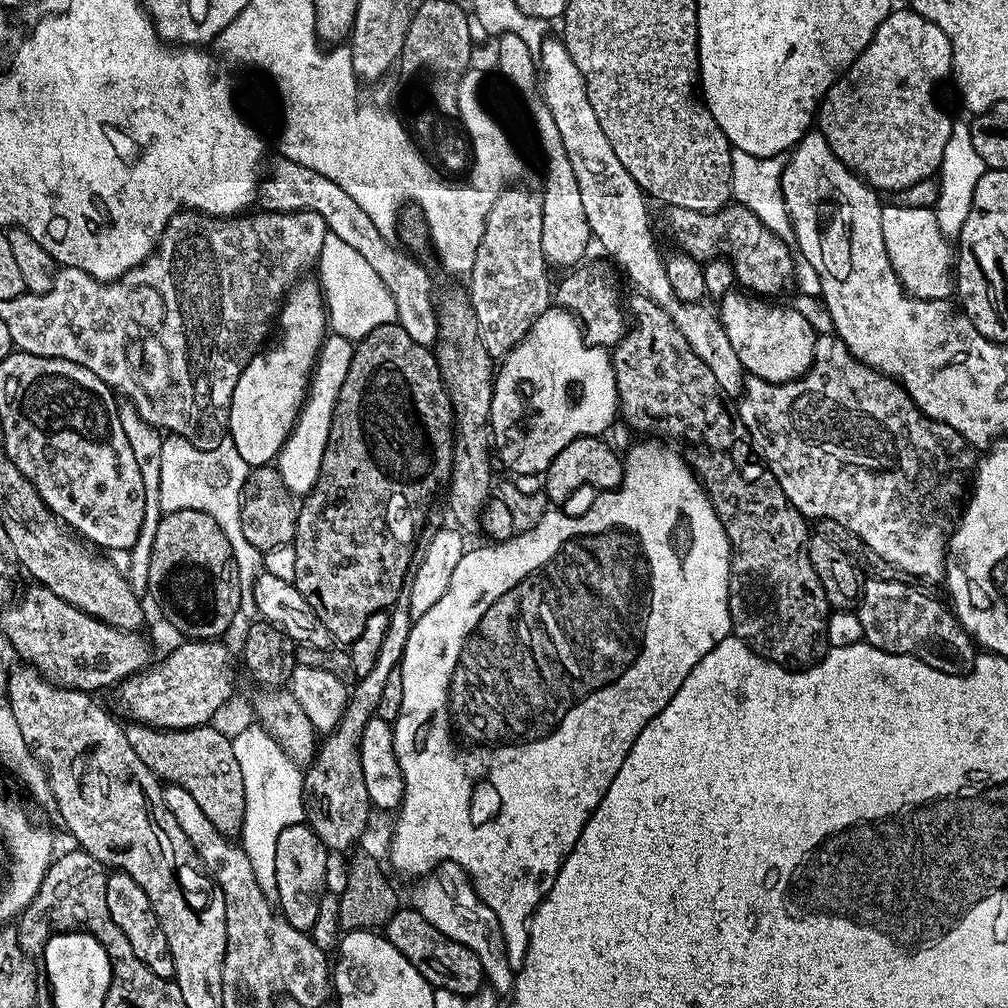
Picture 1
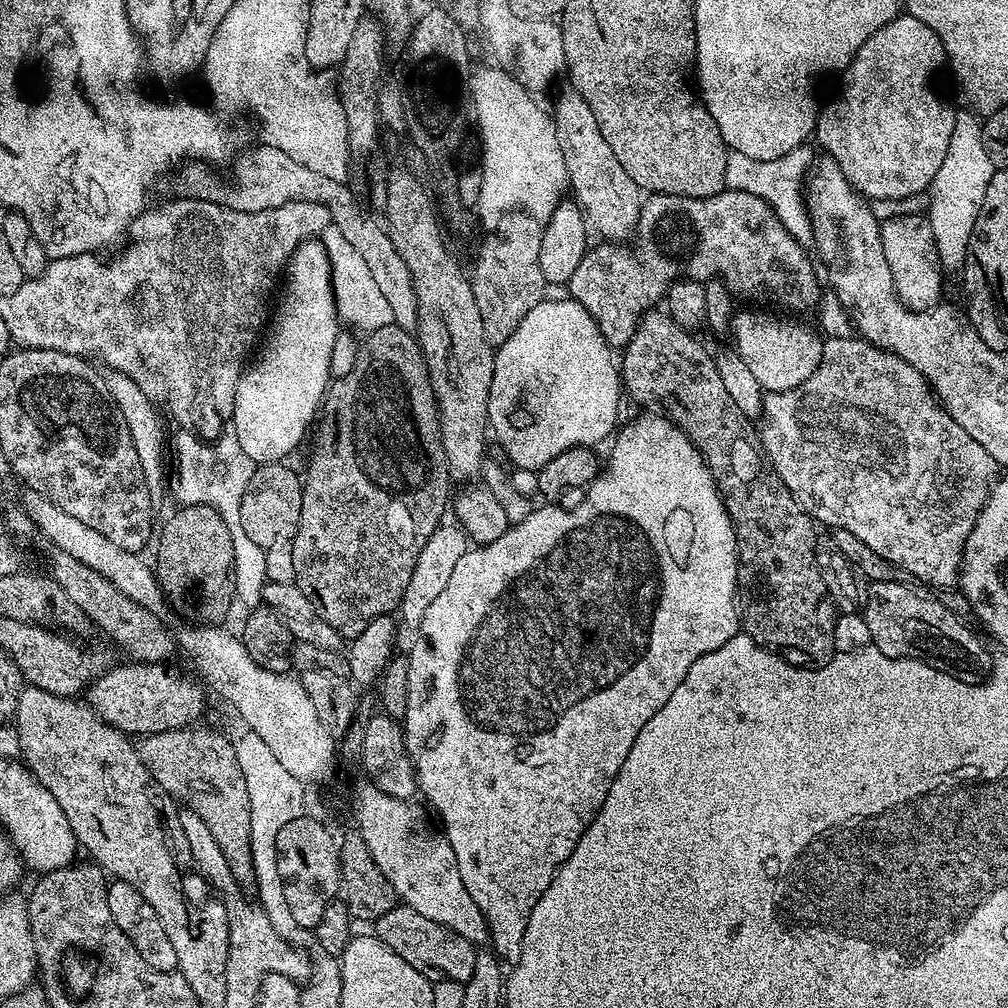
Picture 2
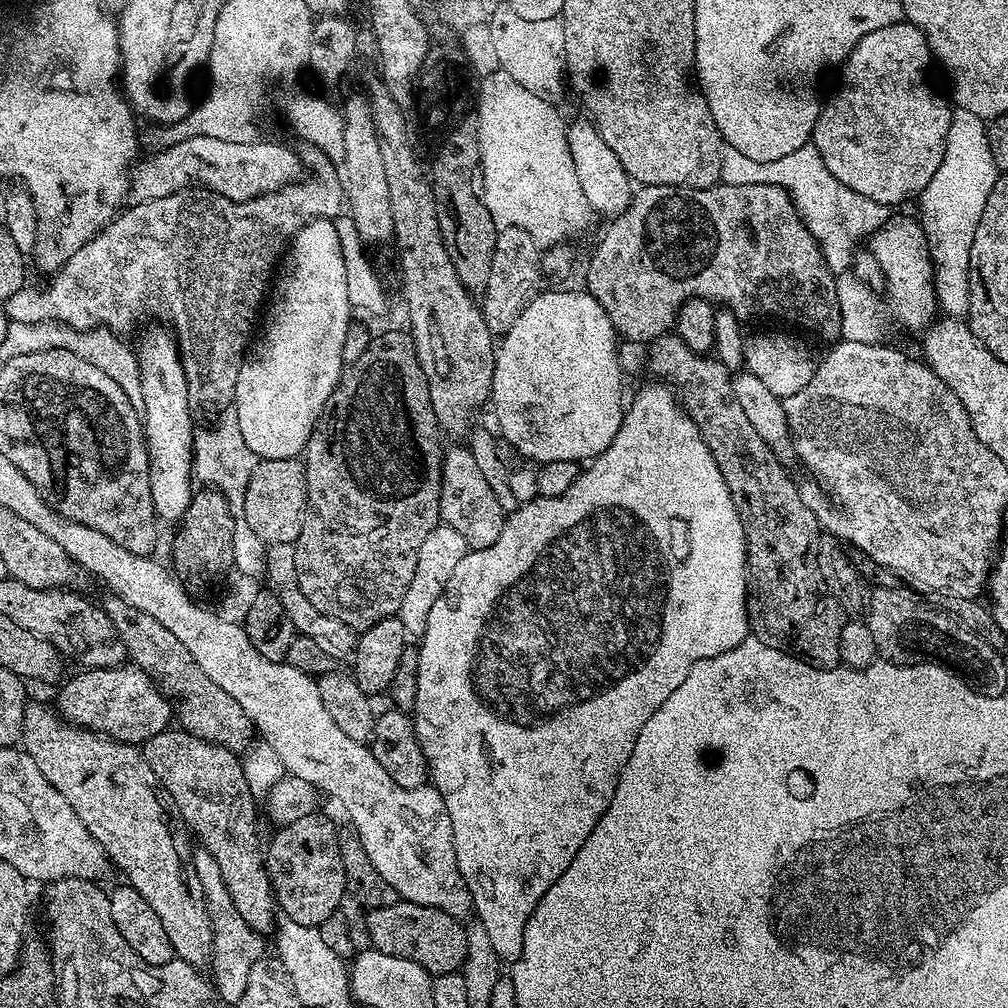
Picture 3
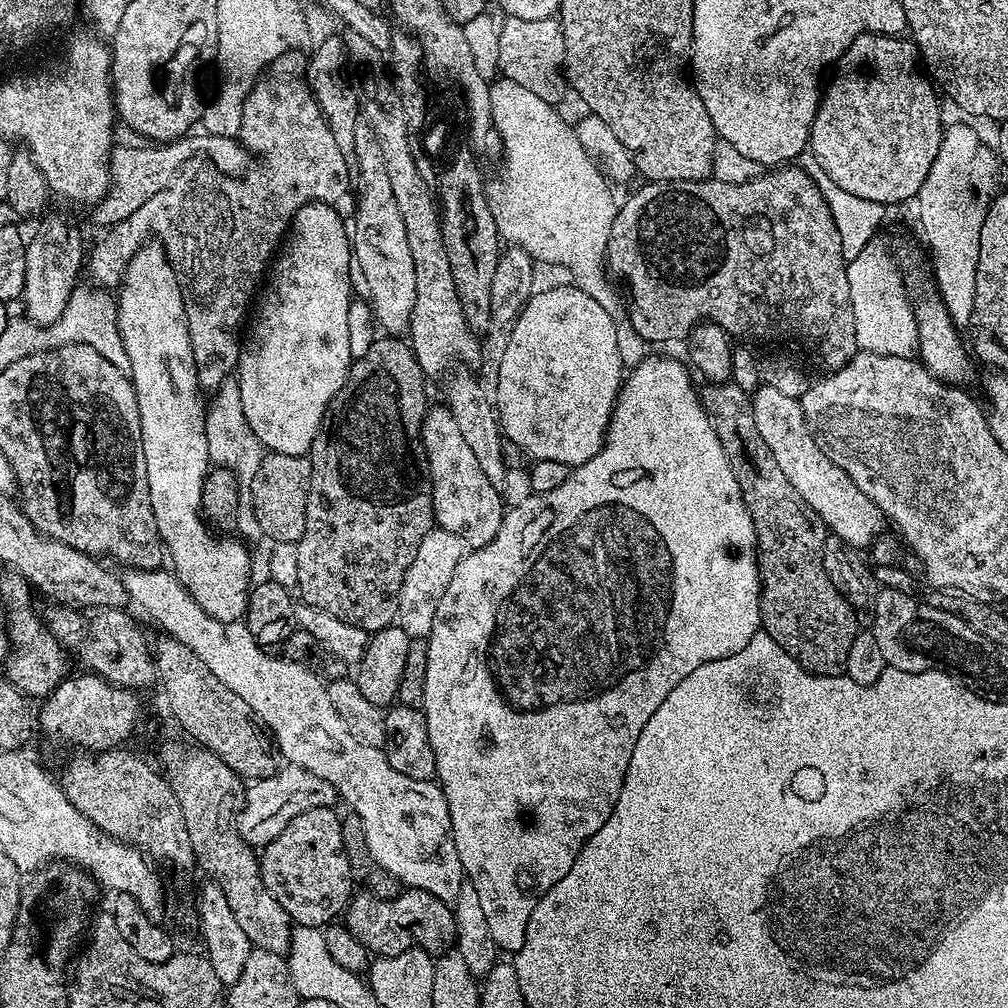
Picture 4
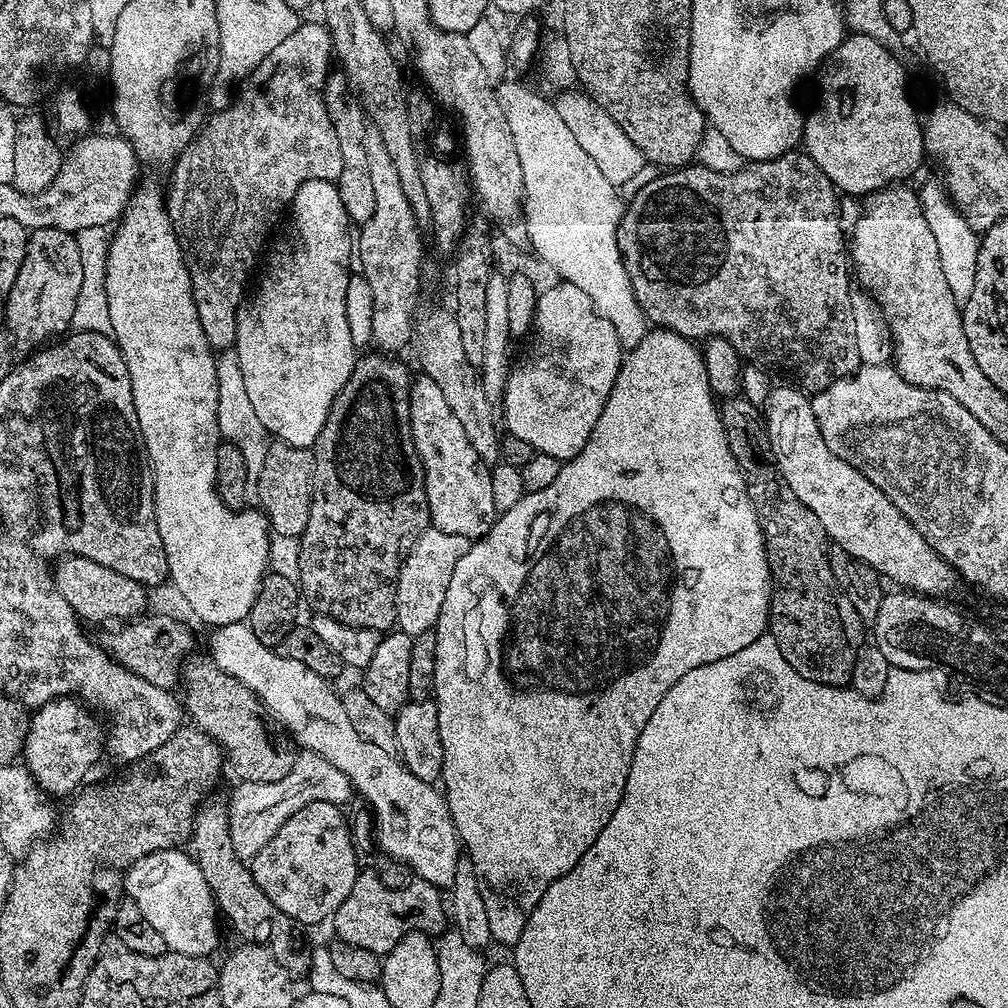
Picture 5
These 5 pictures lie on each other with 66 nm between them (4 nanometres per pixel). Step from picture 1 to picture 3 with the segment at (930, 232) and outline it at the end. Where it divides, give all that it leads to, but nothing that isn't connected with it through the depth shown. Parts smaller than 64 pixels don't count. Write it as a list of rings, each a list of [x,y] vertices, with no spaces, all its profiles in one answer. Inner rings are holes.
[[[894,214],[887,222],[872,235],[870,238],[872,244],[872,256],[880,263],[880,272],[884,275],[884,280],[888,283],[888,300],[892,303],[892,312],[908,328],[927,329],[928,325],[933,323],[934,317],[938,312],[936,303],[936,291],[932,281],[932,259],[928,253],[928,243],[924,228],[919,219],[908,216]]]

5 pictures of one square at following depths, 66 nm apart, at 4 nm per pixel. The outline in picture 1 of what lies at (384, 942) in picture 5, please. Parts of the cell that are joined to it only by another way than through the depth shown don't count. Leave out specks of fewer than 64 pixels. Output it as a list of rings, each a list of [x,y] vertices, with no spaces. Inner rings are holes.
[[[411,906],[401,907],[386,925],[388,940],[432,984],[433,989],[445,988],[462,997],[473,996],[485,981],[482,962],[466,946],[446,938],[422,914]]]

